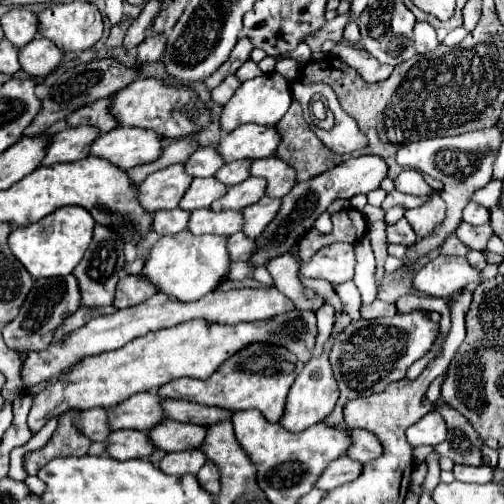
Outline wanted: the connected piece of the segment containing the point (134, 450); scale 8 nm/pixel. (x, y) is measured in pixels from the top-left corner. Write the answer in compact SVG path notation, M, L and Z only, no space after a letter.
M112 431L108 439L104 441L106 455L118 461L126 459L148 459L148 455L154 451L152 443L146 439L146 433L142 431Z

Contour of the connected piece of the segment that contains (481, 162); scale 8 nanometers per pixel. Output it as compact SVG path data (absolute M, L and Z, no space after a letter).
M490 125L484 129L474 129L474 131L468 131L462 135L454 135L454 137L434 137L434 139L416 141L416 143L410 143L410 145L404 145L398 149L398 153L396 153L398 165L402 165L404 169L416 169L434 179L440 179L444 183L444 189L440 191L440 195L446 201L444 221L434 229L436 233L430 233L430 235L418 239L408 249L408 253L404 257L404 269L412 269L420 259L434 253L446 241L446 237L460 225L462 211L468 205L472 193L476 189L482 189L484 185L488 185L492 179L492 165L498 157L500 143L502 143L502 129L498 125Z

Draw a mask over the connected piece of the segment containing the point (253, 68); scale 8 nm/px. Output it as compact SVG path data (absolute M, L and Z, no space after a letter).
M246 61L246 63L236 71L236 79L238 79L238 81L248 81L248 79L254 79L254 77L258 77L258 75L262 75L262 71L260 71L260 67L258 67L254 61Z

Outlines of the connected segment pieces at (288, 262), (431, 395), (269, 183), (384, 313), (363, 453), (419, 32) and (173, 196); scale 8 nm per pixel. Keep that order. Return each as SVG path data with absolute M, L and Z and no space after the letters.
M280 255L268 263L268 271L274 277L274 285L278 291L282 291L298 309L320 309L324 305L324 299L312 291L306 289L298 279L298 259L296 255Z
M447 370L440 377L436 378L429 386L426 397L432 402L436 403L441 396L442 383L447 375Z
M264 157L260 161L252 161L248 171L252 177L266 179L266 195L274 199L284 197L296 185L296 173L292 173L292 167L284 165L284 161L276 157Z
M374 299L372 303L368 305L362 305L360 307L360 315L364 319L378 319L378 317L392 317L396 315L396 305L392 303L386 303L386 301L380 301L380 299Z
M342 425L342 429L346 429L350 439L352 439L352 445L346 451L346 455L350 459L354 459L358 463L366 463L366 461L380 457L382 445L374 433L368 433L368 431L358 429L358 427L346 427L346 425Z
M416 23L414 25L414 47L418 53L428 53L438 47L436 31L430 23Z
M176 163L148 175L138 185L138 203L144 211L154 213L158 209L174 209L180 203L180 197L186 193L192 177L184 173L184 165Z

